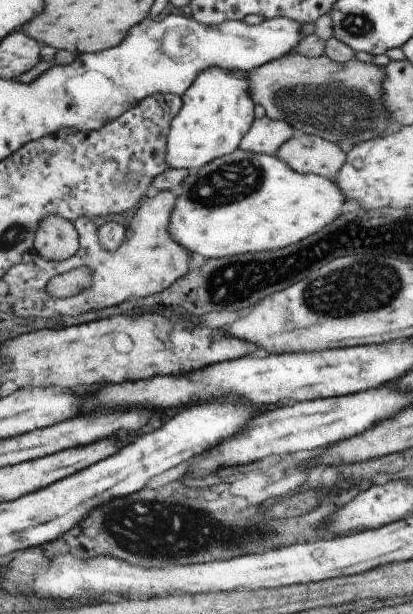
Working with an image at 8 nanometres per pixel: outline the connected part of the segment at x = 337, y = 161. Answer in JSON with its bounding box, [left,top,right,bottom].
[276,133,346,179]

